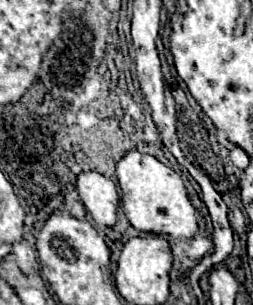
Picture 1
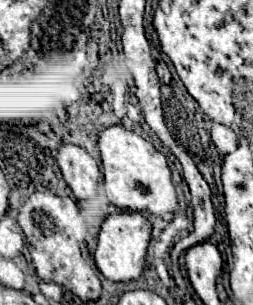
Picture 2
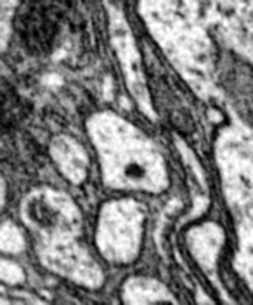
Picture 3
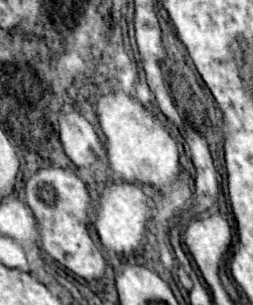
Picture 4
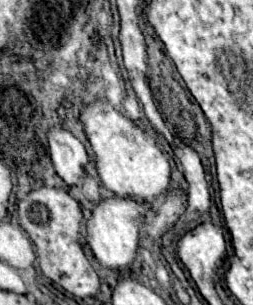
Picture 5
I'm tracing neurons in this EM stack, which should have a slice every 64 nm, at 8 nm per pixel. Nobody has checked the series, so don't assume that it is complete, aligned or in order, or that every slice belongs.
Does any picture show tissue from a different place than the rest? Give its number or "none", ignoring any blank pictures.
none

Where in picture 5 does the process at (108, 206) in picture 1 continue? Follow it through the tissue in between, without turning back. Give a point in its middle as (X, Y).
(67, 153)

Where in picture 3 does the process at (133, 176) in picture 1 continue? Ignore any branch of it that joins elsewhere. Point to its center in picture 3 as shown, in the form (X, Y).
(129, 160)

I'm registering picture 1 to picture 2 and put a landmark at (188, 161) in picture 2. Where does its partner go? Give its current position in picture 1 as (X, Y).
(203, 178)

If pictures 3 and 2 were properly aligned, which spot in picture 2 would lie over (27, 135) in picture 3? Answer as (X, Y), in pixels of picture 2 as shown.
(34, 140)

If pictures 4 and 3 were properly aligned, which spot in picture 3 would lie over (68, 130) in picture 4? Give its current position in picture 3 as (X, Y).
(53, 144)

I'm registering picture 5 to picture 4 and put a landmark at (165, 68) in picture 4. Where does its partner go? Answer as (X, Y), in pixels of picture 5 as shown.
(153, 85)

